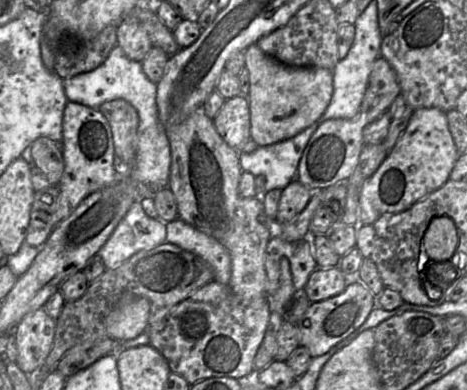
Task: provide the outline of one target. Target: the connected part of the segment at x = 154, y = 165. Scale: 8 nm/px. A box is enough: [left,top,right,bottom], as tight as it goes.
[63,45,172,189]

